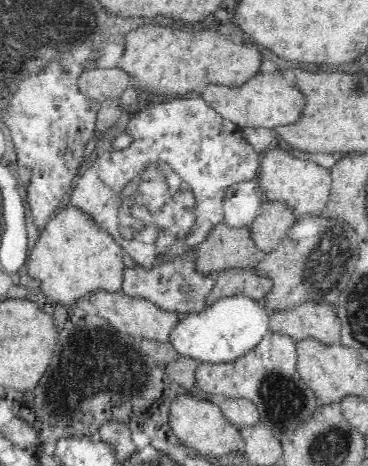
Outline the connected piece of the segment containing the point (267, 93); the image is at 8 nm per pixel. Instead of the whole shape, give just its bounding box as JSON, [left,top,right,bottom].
[202,72,308,129]

